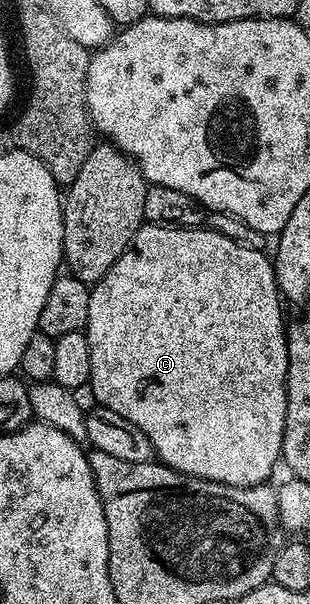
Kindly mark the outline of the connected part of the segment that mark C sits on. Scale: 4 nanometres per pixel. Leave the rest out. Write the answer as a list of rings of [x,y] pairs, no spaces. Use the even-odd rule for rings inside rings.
[[[145,222],[144,226],[138,229],[138,233],[134,233],[134,237],[128,248],[122,253],[122,257],[118,257],[118,261],[114,261],[114,265],[110,265],[108,272],[94,284],[94,289],[90,290],[90,317],[86,328],[88,344],[90,345],[90,377],[88,381],[94,389],[97,404],[106,409],[114,409],[114,413],[118,413],[118,417],[130,421],[130,425],[138,425],[138,429],[142,429],[142,433],[146,433],[146,437],[151,441],[155,458],[164,466],[172,467],[184,475],[193,475],[208,481],[218,481],[222,485],[259,487],[269,482],[268,478],[271,477],[276,463],[278,467],[281,462],[284,449],[284,426],[286,425],[286,401],[288,400],[288,333],[286,322],[284,323],[284,311],[280,308],[282,296],[279,287],[276,286],[276,269],[273,260],[269,256],[267,259],[266,256],[267,254],[264,251],[255,251],[238,241],[230,241],[230,237],[222,237],[222,233],[209,231],[207,226],[159,227],[153,223]]]

